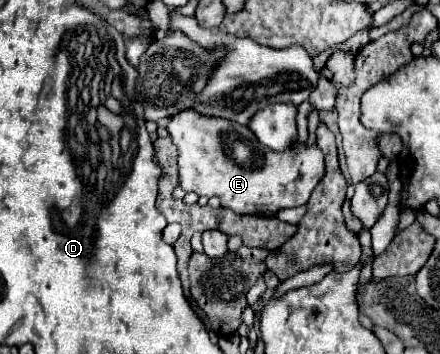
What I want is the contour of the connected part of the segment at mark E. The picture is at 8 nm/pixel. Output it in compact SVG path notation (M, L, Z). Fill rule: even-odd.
M193 109L173 115L167 123L167 131L179 153L179 185L185 191L193 191L203 197L219 197L223 207L233 209L239 215L275 215L283 207L305 205L315 185L325 175L323 153L317 145L307 147L295 143L293 149L285 149L283 153L267 149L267 155L263 155L263 145L247 127L221 117L205 117ZM225 133L245 143L251 149L251 159L237 163L233 151L221 139Z

